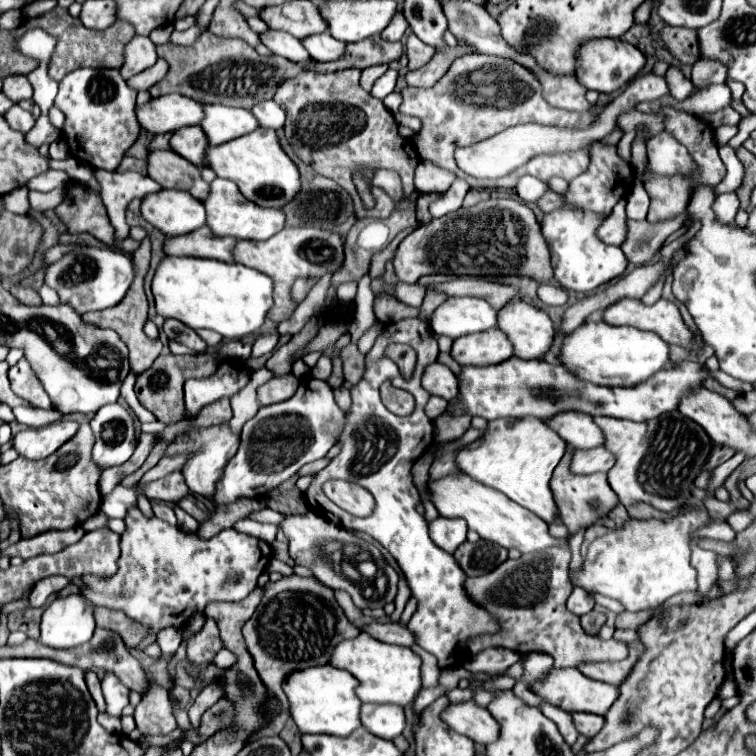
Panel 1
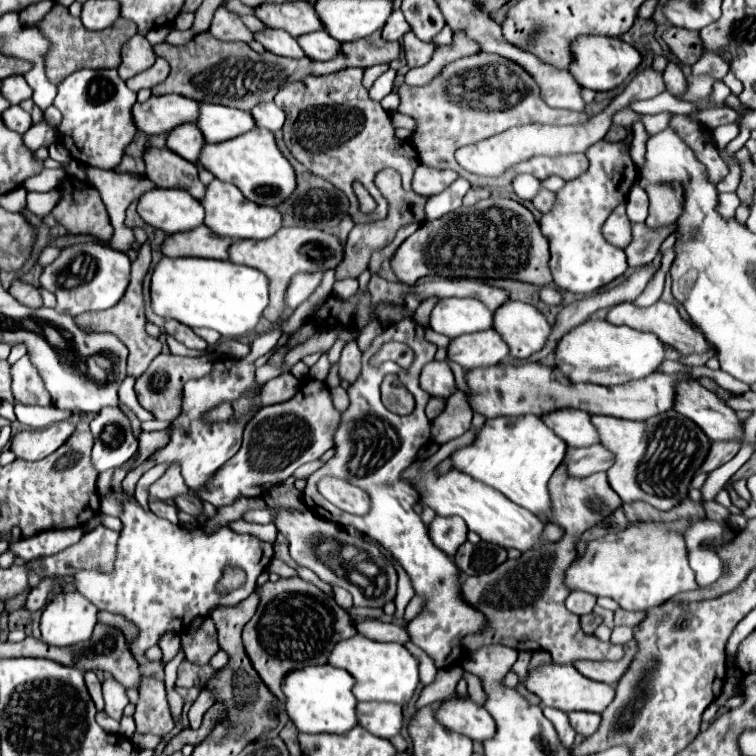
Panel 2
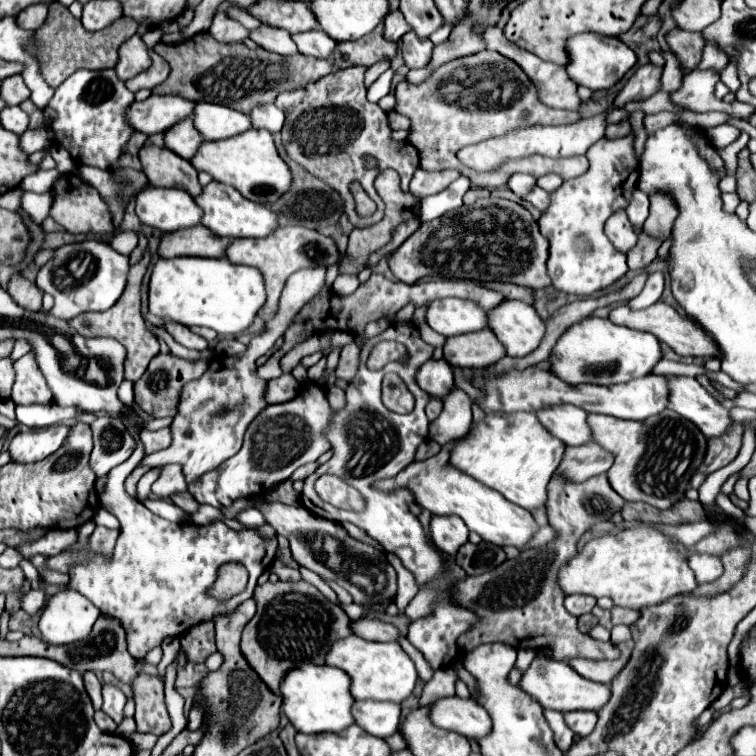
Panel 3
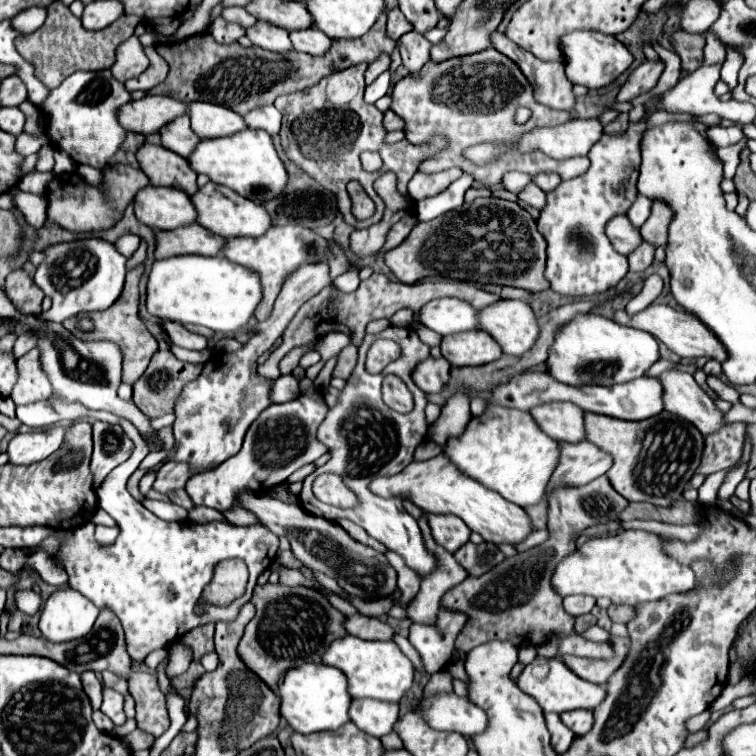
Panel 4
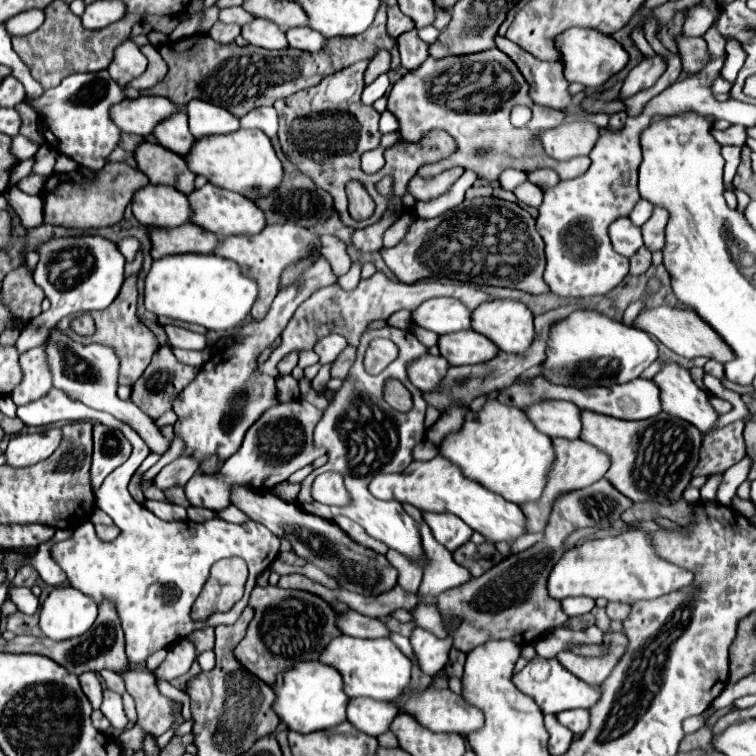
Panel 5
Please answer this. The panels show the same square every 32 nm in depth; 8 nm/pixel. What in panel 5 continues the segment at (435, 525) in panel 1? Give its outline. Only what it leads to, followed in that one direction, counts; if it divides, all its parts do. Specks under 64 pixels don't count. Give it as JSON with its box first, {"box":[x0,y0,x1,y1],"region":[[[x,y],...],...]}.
{"box":[424,512,472,552],"region":[[[426,512],[424,520],[428,522],[434,538],[450,552],[454,552],[456,548],[466,544],[472,536],[472,528],[468,528],[458,516]]]}

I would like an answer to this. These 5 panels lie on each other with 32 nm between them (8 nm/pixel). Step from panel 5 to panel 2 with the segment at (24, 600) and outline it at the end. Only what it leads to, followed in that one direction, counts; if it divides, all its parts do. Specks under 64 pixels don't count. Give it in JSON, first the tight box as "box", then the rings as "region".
{"box":[26,578,64,610],"region":[[[44,578],[44,580],[40,580],[38,586],[30,590],[30,594],[26,598],[26,608],[28,610],[40,610],[40,608],[44,608],[50,590],[56,588],[56,586],[64,586],[64,580],[62,578]]]}

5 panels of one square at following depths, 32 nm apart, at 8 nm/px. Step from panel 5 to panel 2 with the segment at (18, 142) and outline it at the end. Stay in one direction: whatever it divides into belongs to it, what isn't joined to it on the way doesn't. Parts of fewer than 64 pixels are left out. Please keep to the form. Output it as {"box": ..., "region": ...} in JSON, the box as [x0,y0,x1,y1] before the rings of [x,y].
{"box":[24,118,56,150],"region":[[[42,118],[38,124],[34,124],[26,134],[24,134],[24,144],[30,150],[38,150],[44,144],[52,144],[56,140],[56,128],[52,128],[46,118]]]}

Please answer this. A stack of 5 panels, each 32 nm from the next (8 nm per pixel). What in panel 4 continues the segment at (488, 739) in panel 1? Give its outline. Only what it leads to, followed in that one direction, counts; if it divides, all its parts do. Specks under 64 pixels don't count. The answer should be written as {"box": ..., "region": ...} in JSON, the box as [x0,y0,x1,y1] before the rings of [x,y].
{"box":[418,694,488,738],"region":[[[438,694],[434,698],[426,698],[418,704],[418,710],[424,710],[424,720],[436,730],[458,732],[466,738],[476,736],[488,728],[486,712],[470,704],[468,698],[460,698],[456,694]]]}

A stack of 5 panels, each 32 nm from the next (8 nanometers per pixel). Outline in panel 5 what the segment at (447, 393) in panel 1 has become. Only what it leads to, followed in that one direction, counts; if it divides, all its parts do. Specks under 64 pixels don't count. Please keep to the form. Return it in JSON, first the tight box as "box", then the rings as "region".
{"box":[408,354,450,392],"region":[[[426,354],[418,358],[416,364],[408,366],[408,376],[416,388],[430,392],[432,388],[436,388],[436,384],[440,384],[440,380],[444,380],[444,372],[448,372],[448,368],[450,364],[442,356]]]}

